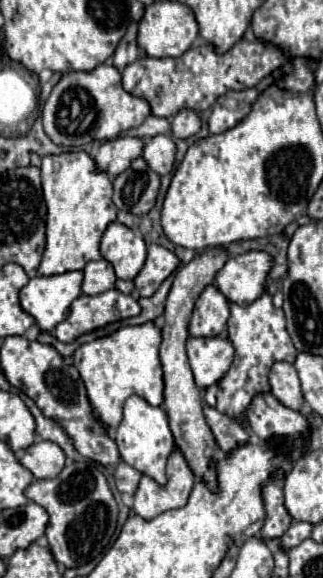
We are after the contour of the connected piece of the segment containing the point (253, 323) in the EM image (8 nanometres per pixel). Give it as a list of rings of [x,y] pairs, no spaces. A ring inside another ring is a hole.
[[[264,293],[262,297],[258,297],[254,303],[246,305],[246,307],[240,307],[240,305],[230,307],[228,337],[234,343],[236,355],[234,355],[234,361],[232,361],[228,373],[218,383],[220,389],[218,389],[216,409],[226,415],[232,415],[234,419],[238,419],[242,423],[244,415],[246,415],[246,407],[250,405],[252,397],[258,393],[270,391],[268,371],[270,371],[272,363],[282,361],[282,359],[294,363],[296,349],[286,331],[284,311],[276,309],[272,305],[272,297],[268,293]]]

